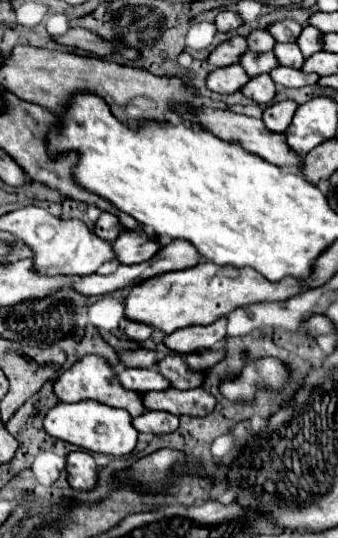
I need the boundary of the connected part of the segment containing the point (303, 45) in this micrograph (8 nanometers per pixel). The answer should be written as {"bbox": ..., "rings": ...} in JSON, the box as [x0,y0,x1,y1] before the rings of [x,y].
{"bbox":[296,27,322,57],"rings":[[[304,27],[302,35],[298,37],[296,43],[298,43],[300,51],[302,51],[306,57],[310,57],[310,55],[322,51],[322,33],[320,33],[316,27]]]}

